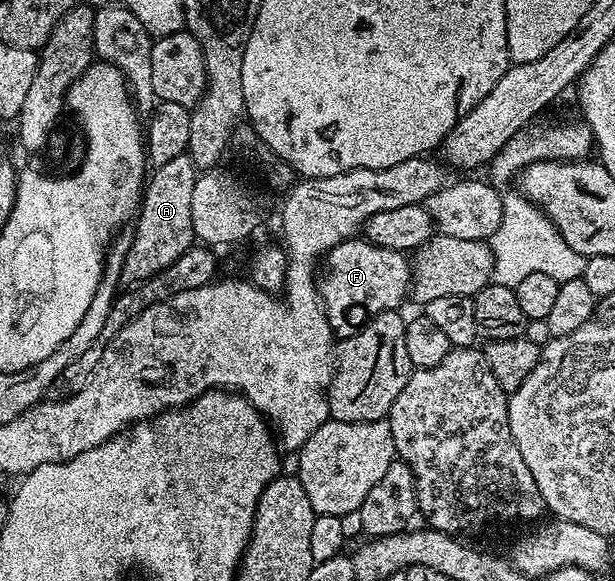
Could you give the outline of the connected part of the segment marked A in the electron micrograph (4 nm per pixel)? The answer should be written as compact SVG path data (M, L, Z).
M188 153L152 168L131 227L133 240L131 249L127 249L127 259L123 261L122 284L147 282L151 277L155 277L155 273L167 269L171 261L179 261L179 257L183 257L183 253L187 253L187 249L194 246L191 195L198 176L197 167Z

